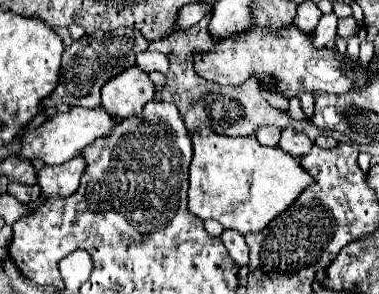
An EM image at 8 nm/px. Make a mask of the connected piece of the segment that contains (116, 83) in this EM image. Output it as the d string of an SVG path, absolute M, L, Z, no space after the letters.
M138 66L120 72L102 88L102 108L112 118L136 116L150 100L154 100L154 82Z

